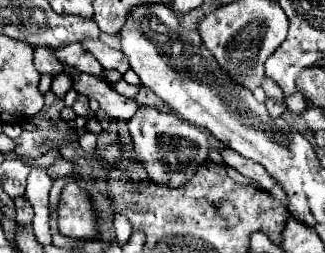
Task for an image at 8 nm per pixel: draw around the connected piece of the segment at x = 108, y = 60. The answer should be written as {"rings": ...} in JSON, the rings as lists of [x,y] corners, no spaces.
{"rings":[[[87,37],[87,39],[83,39],[81,43],[83,43],[83,47],[87,49],[87,53],[91,53],[105,69],[117,69],[121,75],[129,69],[129,63],[127,63],[125,55],[123,55],[121,51],[117,51],[117,49],[107,47],[101,39],[97,39],[97,37]]]}

